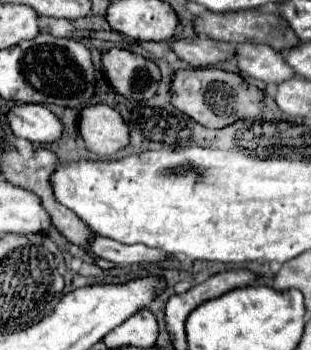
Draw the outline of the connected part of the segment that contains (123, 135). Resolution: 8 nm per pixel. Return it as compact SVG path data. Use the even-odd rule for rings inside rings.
M87 105L77 113L77 135L99 157L111 157L129 143L123 117L109 105Z

